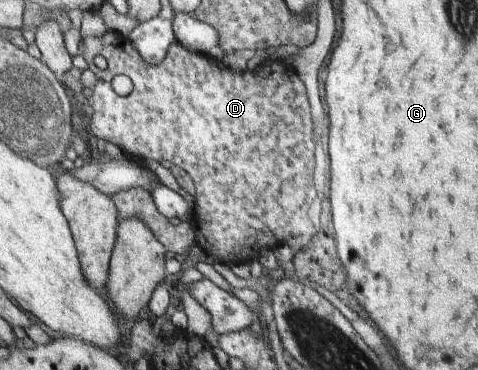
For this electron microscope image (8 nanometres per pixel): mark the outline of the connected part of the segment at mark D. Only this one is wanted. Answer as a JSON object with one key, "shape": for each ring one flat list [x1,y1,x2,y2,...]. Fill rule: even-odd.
{"shape":[[111,30,100,36,100,38,86,37,82,40,84,41,83,57,89,64,89,69,94,72,97,78,96,84,86,93,89,100,88,104,94,109,94,114,88,116,90,137,95,140,103,138,108,142,112,142,112,144,116,144,126,155,137,161,148,159,162,162,162,160,168,160,173,165,184,169,191,176,195,184,195,205,194,218,190,225,195,234,196,244,203,252,231,266,234,263,246,263,258,258,262,248,274,250,280,245,288,244,296,253,307,246,311,241,310,239,317,233,308,216,310,204,318,197,318,191,314,187,314,165,316,160,314,146,316,143,314,141,312,110,307,97,307,90,302,79,290,63,283,63,284,68,282,70,276,68,276,73,274,73,274,68,270,66,270,62,266,62,266,66,262,66,262,70,250,71,246,69,244,72,235,73,224,65,220,66,218,61,210,57,205,58,203,54,191,53,175,40,168,47,164,60,159,65,150,65,138,54,129,39,120,32],[95,56,104,56,107,60,107,68,102,70,94,65],[116,74,126,74,131,78,134,86,130,95,120,96,112,89,110,82]]}

